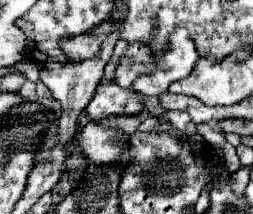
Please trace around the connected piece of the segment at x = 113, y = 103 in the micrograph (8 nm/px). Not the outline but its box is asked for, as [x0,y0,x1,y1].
[84,41,144,123]

